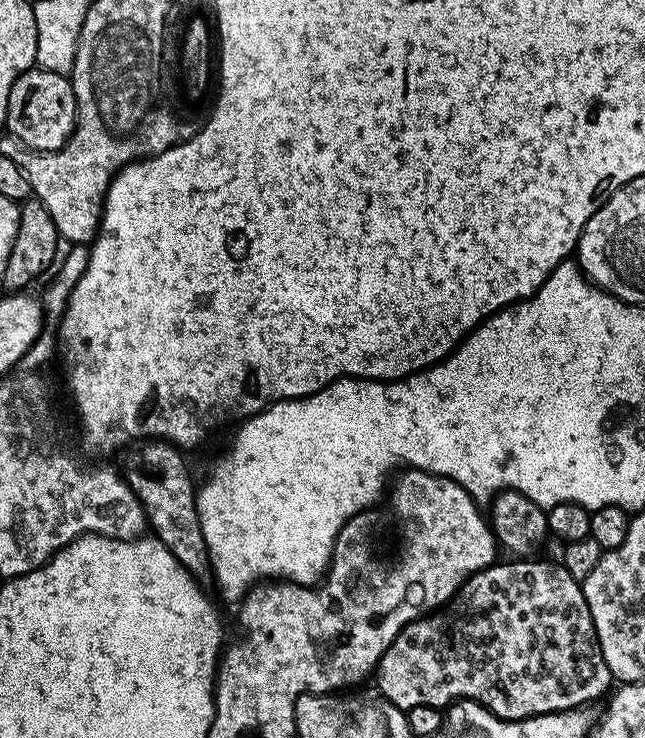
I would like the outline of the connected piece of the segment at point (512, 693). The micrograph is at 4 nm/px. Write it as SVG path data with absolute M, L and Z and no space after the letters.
M516 558L511 561L513 564L503 562L491 564L489 568L483 568L482 571L468 577L463 586L456 591L456 595L439 610L425 614L418 620L411 620L396 635L394 642L390 642L390 646L376 664L374 681L376 680L375 687L380 695L394 702L394 706L405 710L414 706L434 706L443 709L458 700L473 700L475 704L489 708L500 720L524 720L528 716L545 716L551 712L582 708L591 705L593 703L591 700L598 699L604 691L607 693L613 687L614 677L606 666L606 658L602 658L598 634L594 630L594 618L590 618L590 606L584 597L581 581L573 578L563 563L539 564L538 561L536 558Z

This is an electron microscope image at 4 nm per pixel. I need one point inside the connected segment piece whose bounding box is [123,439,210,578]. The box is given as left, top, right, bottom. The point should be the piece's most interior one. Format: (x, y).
(157, 473)

